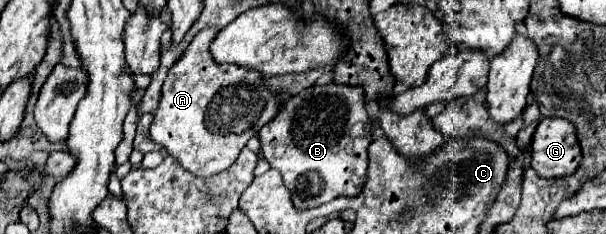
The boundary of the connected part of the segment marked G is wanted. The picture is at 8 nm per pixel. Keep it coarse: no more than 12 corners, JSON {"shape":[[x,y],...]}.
{"shape":[[546,117],[532,137],[532,169],[566,177],[580,167],[576,129]]}

